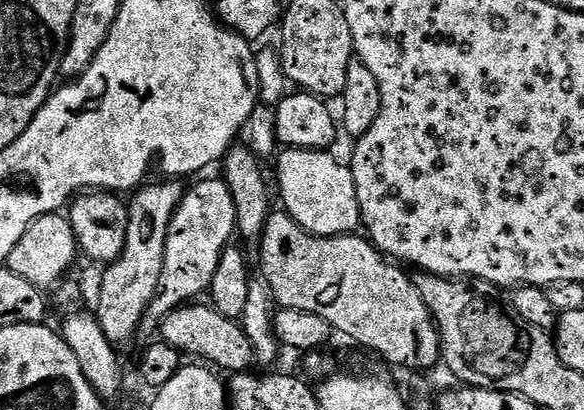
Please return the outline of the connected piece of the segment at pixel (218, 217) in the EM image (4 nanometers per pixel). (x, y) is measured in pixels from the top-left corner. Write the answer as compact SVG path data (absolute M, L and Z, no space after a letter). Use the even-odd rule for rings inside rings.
M226 183L222 186L195 184L192 185L192 190L190 187L184 193L181 209L176 213L172 226L167 229L167 247L163 256L170 261L165 266L165 281L161 289L143 313L141 326L144 331L158 331L164 316L188 301L186 290L191 294L203 294L208 289L217 270L219 257L232 241L231 233L236 233L236 219L232 217L234 213L233 196ZM203 214L208 214L208 218ZM171 258L175 259L171 262Z

